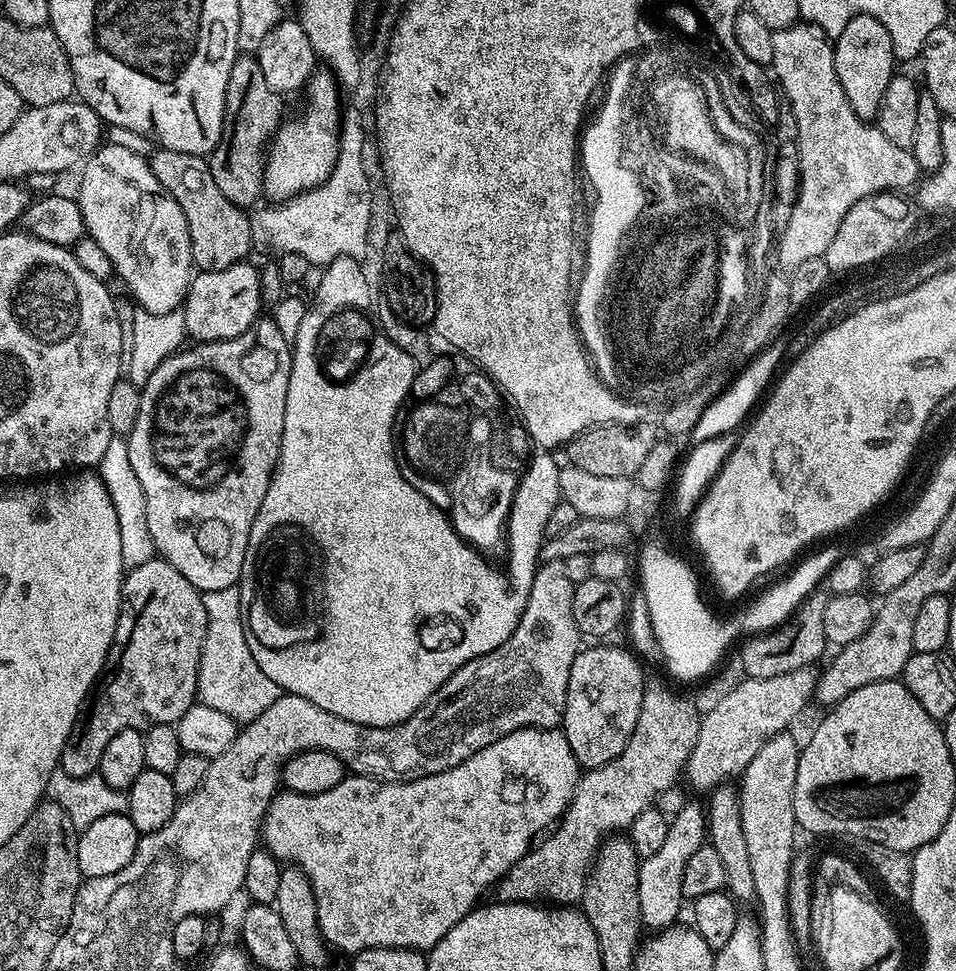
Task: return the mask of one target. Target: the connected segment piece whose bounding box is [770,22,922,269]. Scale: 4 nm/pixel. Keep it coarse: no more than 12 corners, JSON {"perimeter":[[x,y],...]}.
{"perimeter":[[773,32],[798,126],[799,195],[779,251],[823,256],[854,202],[922,173],[846,102],[834,44]]}

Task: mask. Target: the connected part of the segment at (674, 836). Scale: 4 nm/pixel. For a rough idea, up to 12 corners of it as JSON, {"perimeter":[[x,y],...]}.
{"perimeter":[[693,802],[671,817],[663,845],[641,860],[645,929],[673,927],[682,874],[706,842],[706,812]]}

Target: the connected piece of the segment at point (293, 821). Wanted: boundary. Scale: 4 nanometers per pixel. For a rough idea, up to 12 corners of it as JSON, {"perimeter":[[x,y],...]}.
{"perimeter":[[519,728],[417,780],[277,791],[329,949],[430,950],[582,769]]}

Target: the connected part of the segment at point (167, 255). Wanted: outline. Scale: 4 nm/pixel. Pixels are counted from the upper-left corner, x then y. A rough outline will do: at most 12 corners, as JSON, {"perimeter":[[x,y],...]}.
{"perimeter":[[108,142],[74,199],[132,300],[179,309],[190,230],[151,163]]}

